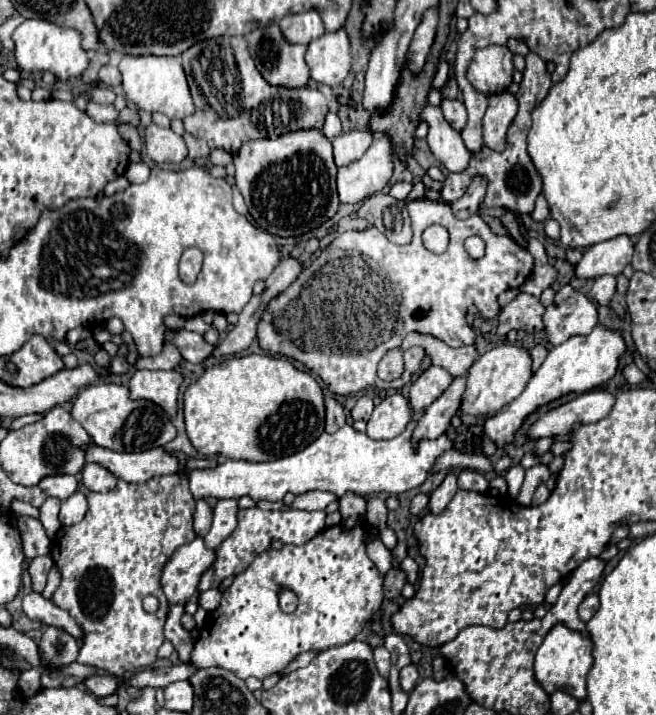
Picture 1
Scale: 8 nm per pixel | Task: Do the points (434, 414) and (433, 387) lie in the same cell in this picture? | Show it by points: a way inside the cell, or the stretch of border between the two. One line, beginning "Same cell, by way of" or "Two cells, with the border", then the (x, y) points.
Two cells, with the border (419, 414), (424, 412), (433, 401), (436, 401), (449, 388), (454, 378)

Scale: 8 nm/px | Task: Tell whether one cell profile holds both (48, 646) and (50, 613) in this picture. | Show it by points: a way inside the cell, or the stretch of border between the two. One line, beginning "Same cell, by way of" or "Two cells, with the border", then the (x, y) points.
Two cells, with the border (45, 626), (60, 627), (61, 629), (67, 631), (67, 633), (70, 633), (73, 637), (76, 637), (79, 641), (81, 641)

